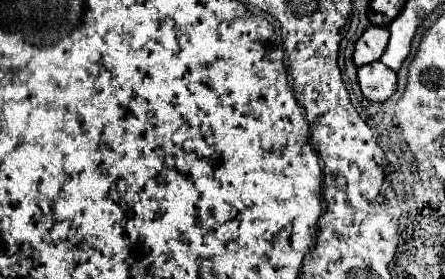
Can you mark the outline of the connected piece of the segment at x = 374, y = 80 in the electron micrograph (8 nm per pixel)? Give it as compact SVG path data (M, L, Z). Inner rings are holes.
M372 62L358 68L358 82L368 100L382 102L396 90L396 72L386 68L382 62Z

